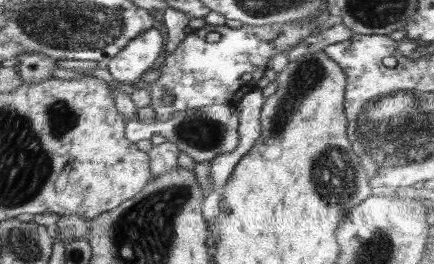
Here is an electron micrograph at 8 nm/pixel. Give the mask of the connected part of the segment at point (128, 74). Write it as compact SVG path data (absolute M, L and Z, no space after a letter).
M161 26L148 28L132 41L116 57L108 59L108 71L122 85L140 81L148 70L156 68L164 54L166 40Z

